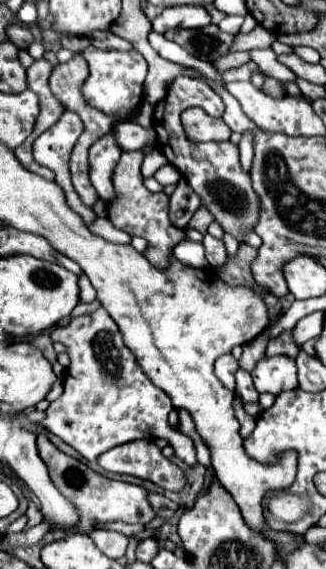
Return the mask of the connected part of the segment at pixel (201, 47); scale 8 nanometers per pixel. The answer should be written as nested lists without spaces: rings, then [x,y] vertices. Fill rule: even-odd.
[[[209,24],[205,30],[175,28],[171,32],[173,42],[183,46],[191,56],[201,56],[207,62],[215,62],[219,56],[225,56],[229,44],[233,42],[233,36],[223,34],[215,24]]]

